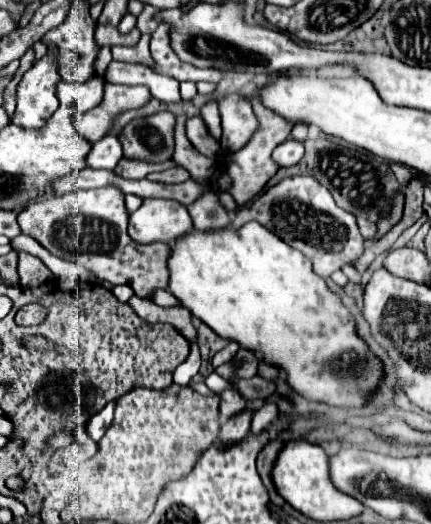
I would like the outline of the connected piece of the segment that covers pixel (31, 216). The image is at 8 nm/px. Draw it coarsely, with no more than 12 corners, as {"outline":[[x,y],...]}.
{"outline":[[117,186],[29,204],[21,232],[151,298],[169,248],[137,244]]}

